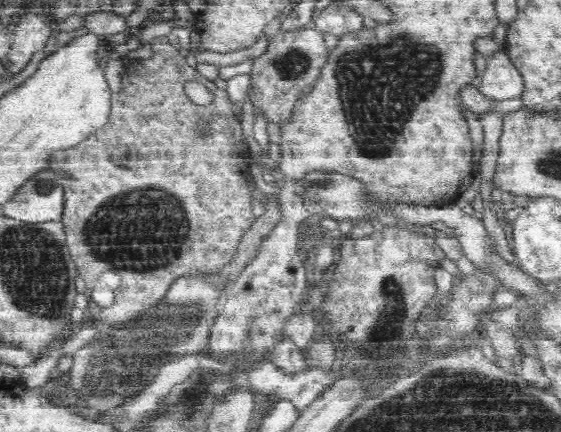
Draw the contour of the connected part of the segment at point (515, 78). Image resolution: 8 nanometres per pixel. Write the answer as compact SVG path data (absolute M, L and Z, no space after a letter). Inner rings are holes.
M504 48L491 56L485 56L486 65L482 73L479 92L487 99L503 101L519 98L524 86L521 82L519 70L512 65L510 57Z

